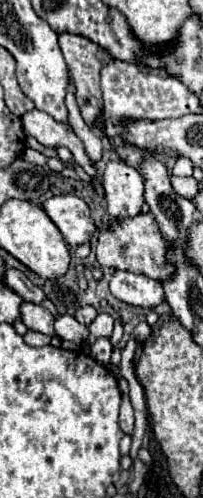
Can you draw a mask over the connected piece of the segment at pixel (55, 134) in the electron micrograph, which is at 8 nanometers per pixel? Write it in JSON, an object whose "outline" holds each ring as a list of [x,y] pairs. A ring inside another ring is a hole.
{"outline":[[[31,110],[21,120],[23,120],[23,130],[29,136],[33,136],[39,144],[49,148],[59,148],[59,146],[69,148],[73,152],[73,160],[79,166],[83,166],[89,176],[95,176],[97,170],[87,158],[83,144],[79,142],[79,138],[75,138],[75,134],[67,128],[65,122],[57,122],[55,118],[51,118],[47,112],[41,110]]]}

